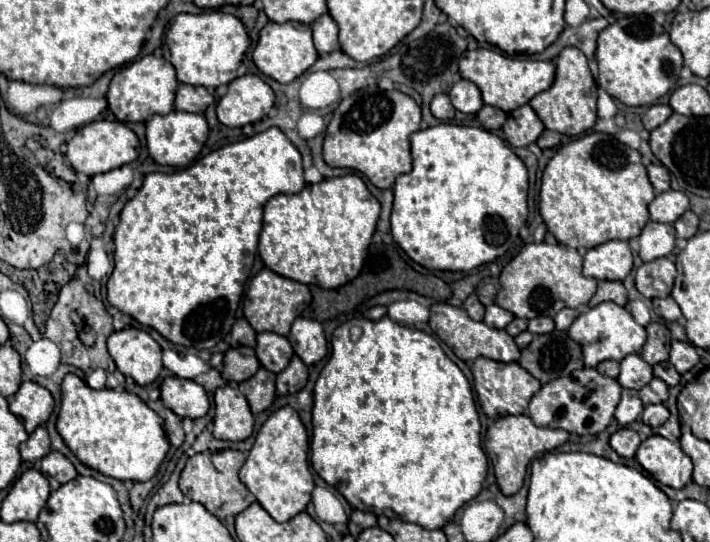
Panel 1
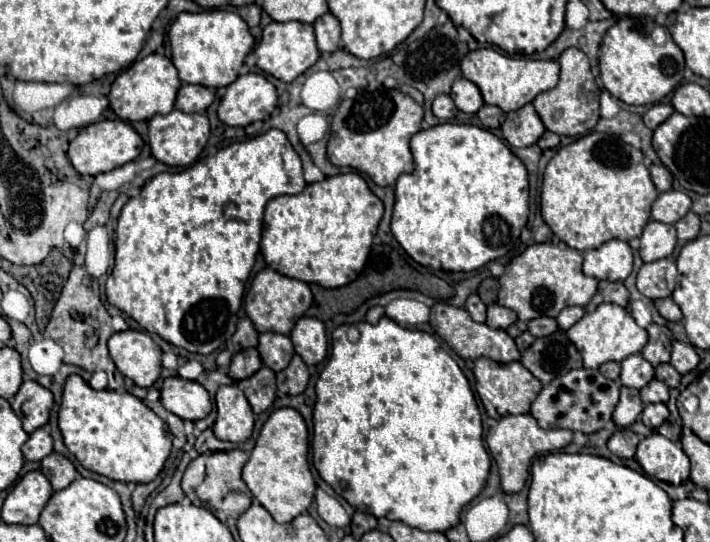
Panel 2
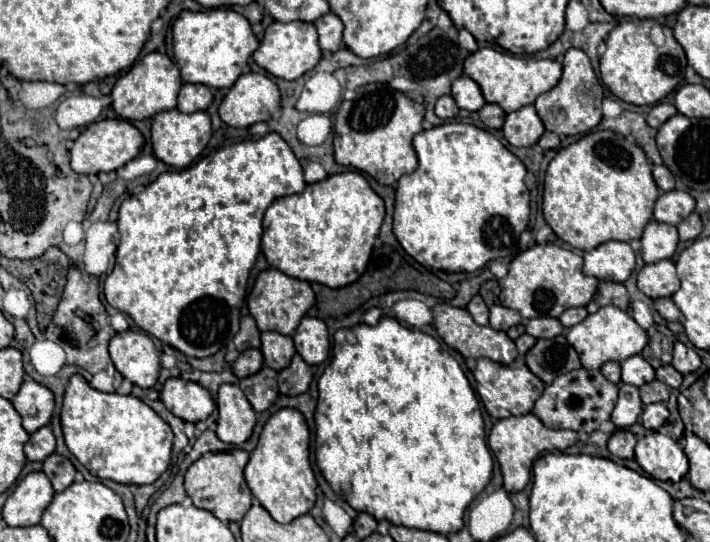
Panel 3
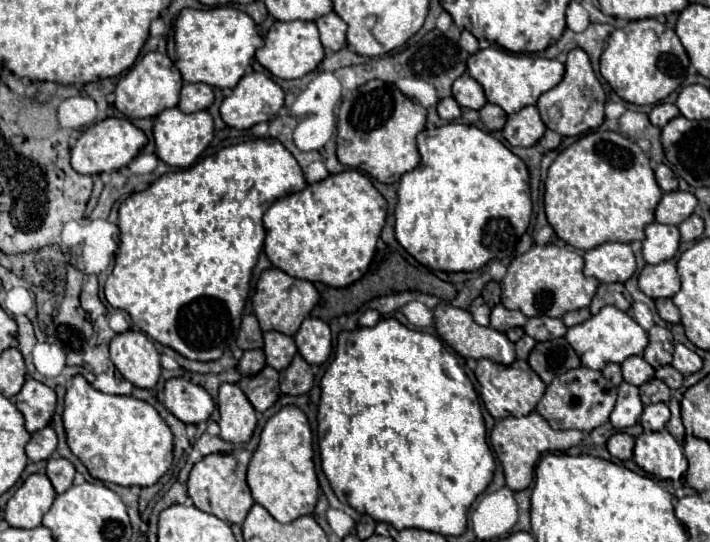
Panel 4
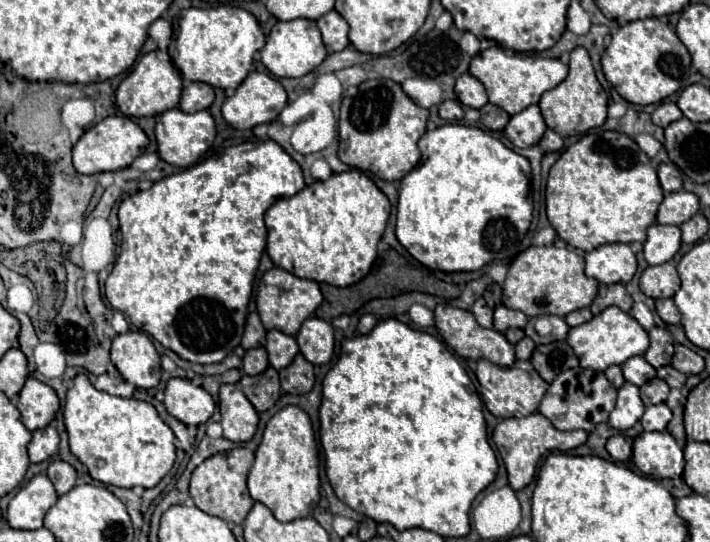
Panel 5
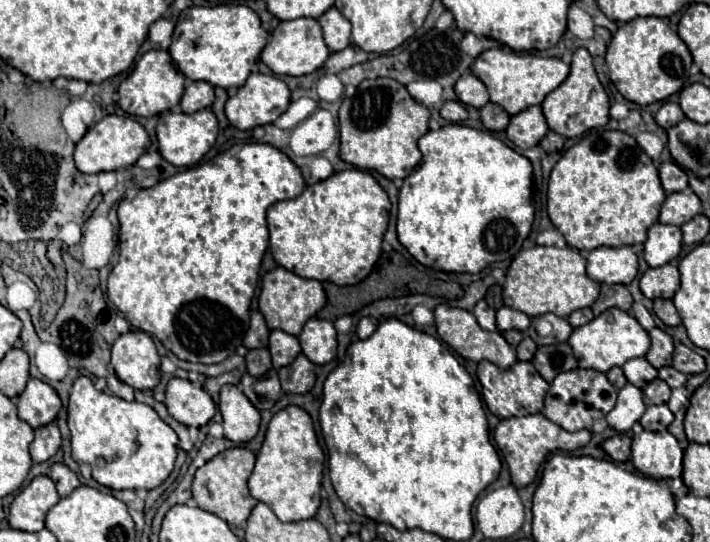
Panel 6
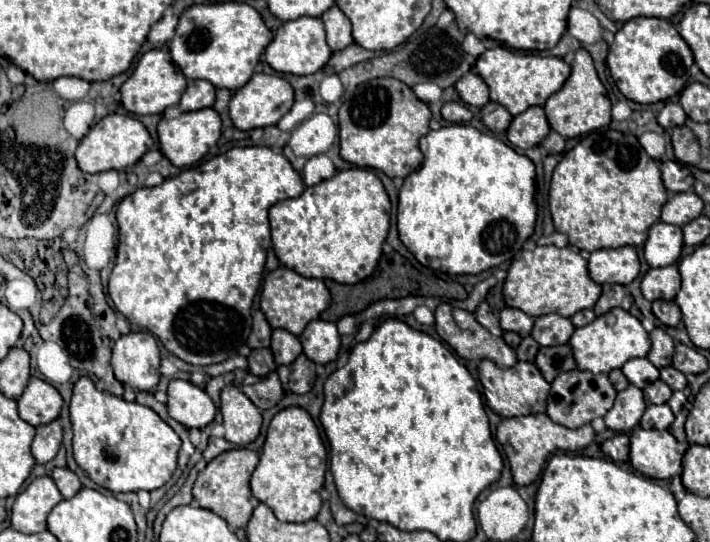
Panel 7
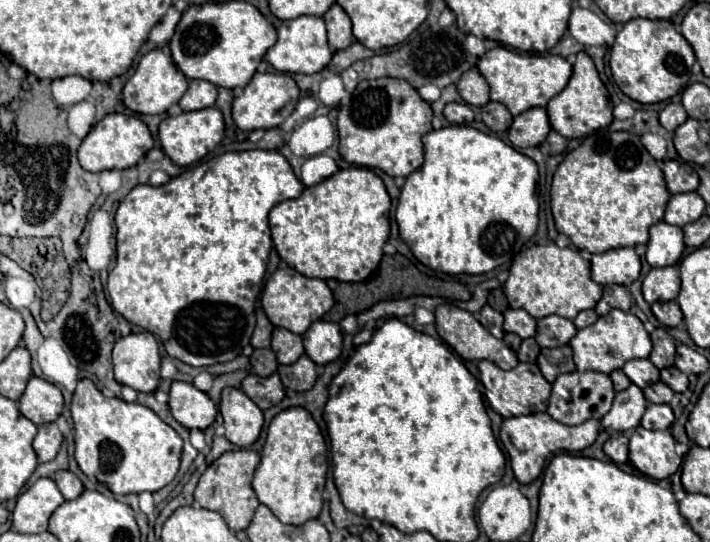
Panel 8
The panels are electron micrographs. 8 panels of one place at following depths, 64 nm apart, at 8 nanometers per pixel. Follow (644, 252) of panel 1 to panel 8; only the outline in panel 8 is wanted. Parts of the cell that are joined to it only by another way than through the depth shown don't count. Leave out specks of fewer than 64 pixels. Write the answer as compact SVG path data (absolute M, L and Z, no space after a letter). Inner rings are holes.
M658 222L650 228L646 260L652 268L678 264L684 250L684 234L680 226Z

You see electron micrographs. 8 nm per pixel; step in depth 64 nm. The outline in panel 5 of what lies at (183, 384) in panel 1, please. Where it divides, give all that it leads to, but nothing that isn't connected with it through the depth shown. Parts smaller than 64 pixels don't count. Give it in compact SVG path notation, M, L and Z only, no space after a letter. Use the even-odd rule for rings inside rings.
M170 378L164 394L166 410L188 426L204 424L214 414L216 404L212 396L202 386L194 386L186 378Z

